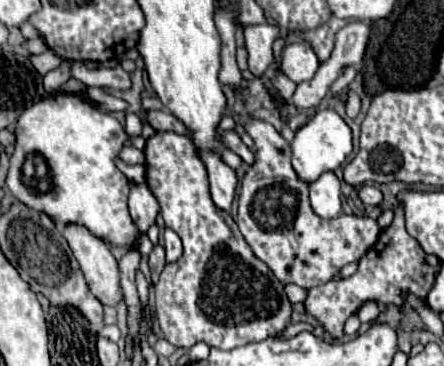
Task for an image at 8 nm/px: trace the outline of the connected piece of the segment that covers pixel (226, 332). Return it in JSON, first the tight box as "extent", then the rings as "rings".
{"extent":[144,131,292,349],"rings":[[[172,131],[154,133],[146,141],[144,155],[146,183],[160,203],[160,215],[184,243],[184,255],[164,267],[154,287],[156,315],[164,337],[182,349],[198,341],[216,349],[234,349],[284,329],[292,313],[284,287],[252,255],[232,217],[212,203],[208,171],[194,141]]]}

